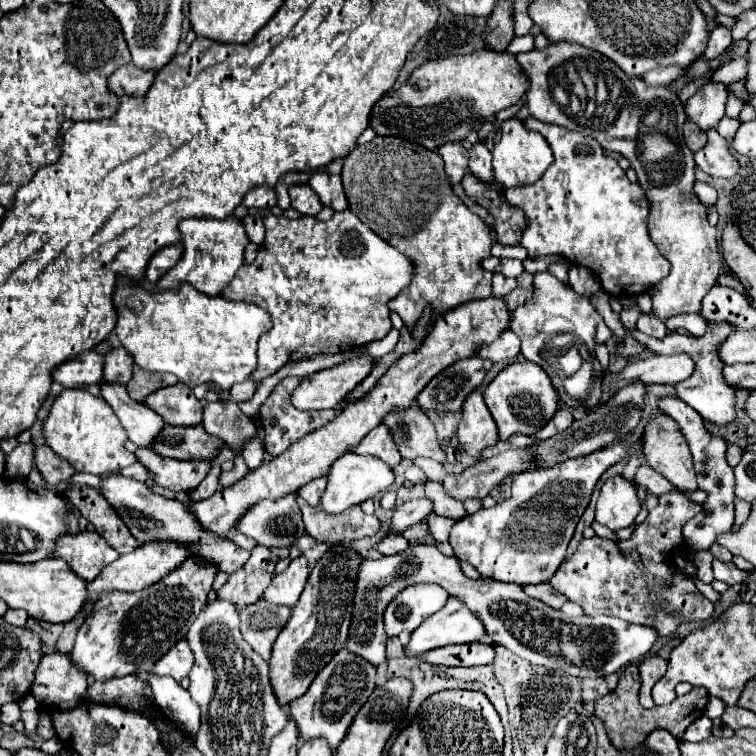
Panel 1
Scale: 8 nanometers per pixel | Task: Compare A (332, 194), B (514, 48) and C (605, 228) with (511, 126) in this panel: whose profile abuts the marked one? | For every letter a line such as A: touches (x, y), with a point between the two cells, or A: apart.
A: apart
B: apart
C: touches (549, 147)

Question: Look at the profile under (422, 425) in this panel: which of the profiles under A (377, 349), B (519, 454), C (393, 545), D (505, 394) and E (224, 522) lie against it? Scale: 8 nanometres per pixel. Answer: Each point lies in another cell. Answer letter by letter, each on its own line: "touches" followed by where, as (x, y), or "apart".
A: apart
B: touches (430, 458)
C: apart
D: apart
E: touches (396, 411)

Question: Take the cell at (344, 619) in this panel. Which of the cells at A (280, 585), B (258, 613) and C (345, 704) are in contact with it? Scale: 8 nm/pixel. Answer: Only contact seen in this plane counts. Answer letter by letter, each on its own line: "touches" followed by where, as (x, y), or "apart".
A: touches (303, 588)
B: touches (279, 634)
C: touches (315, 676)

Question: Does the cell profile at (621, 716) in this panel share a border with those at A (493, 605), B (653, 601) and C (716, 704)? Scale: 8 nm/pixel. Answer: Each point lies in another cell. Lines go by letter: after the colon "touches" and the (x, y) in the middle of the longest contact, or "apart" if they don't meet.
A: touches (629, 664)
B: apart
C: touches (706, 705)

